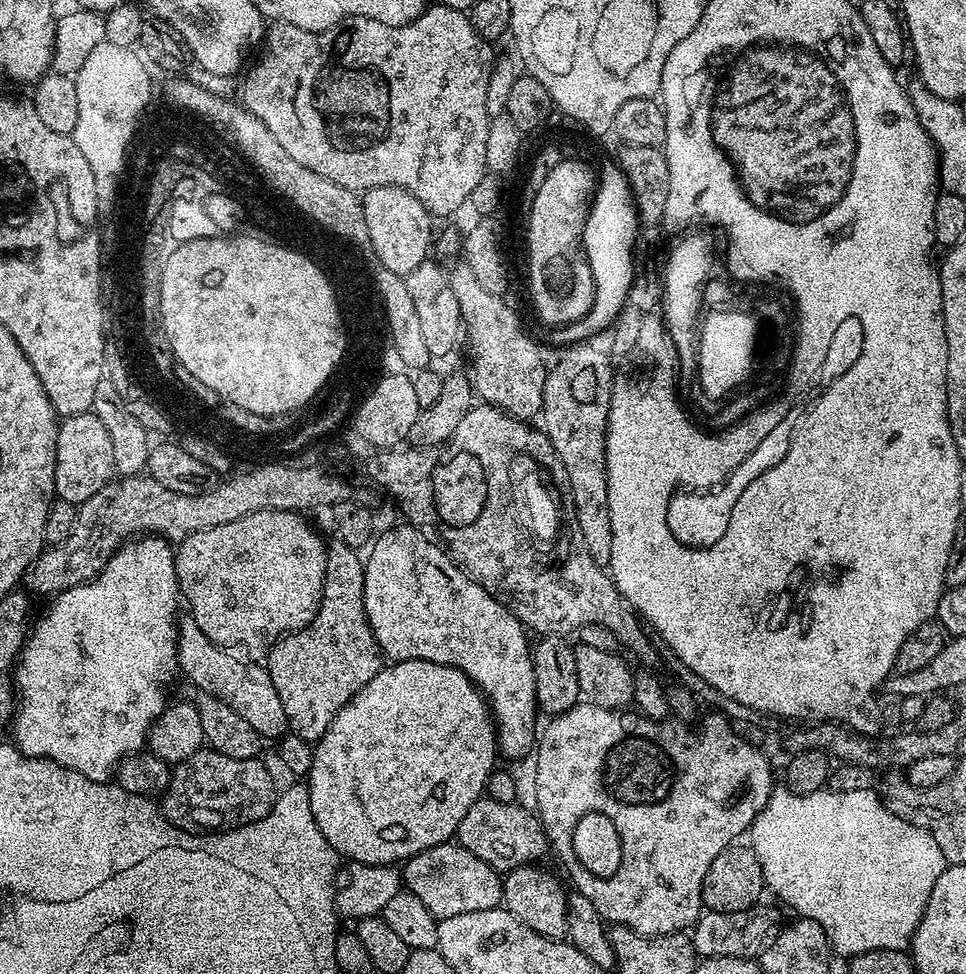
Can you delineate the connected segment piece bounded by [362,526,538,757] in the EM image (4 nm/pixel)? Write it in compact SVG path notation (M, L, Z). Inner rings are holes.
M415 526L403 527L392 528L381 536L379 533L367 553L369 556L368 565L364 568L364 580L362 576L362 603L377 645L385 653L401 652L401 657L410 660L431 660L433 664L459 668L483 693L490 705L499 755L526 755L528 747L531 744L533 747L538 736L538 705L536 679L532 669L534 656L531 651L528 653L525 629L515 613L505 608L496 597L489 596L482 585L473 582L463 570L457 568L452 557L435 539L429 538Z

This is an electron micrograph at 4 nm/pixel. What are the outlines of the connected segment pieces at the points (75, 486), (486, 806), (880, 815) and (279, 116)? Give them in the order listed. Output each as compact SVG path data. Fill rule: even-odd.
M89 410L67 417L60 424L56 439L54 478L59 499L79 506L113 479L115 472L114 446L110 442L110 434L106 431L106 426L102 426L95 412Z
M487 798L475 800L466 810L466 818L458 826L455 839L474 858L482 858L490 867L499 869L500 860L516 860L512 862L536 862L539 856L549 851L548 837L544 834L544 825L535 811L520 808L519 803L507 804L494 802Z
M787 786L773 787L768 796L766 806L756 814L756 820L750 829L750 847L755 852L758 862L764 871L764 883L772 888L796 911L803 919L818 922L822 930L828 936L828 943L840 956L854 957L860 952L873 952L874 950L904 950L909 947L910 941L916 935L917 928L925 919L928 910L928 899L938 882L938 878L944 873L946 861L938 842L934 842L932 833L926 828L919 828L902 818L898 818L891 812L883 799L873 790L852 790L849 793L821 790L819 792L793 792Z
M436 2L436 5L425 7L421 16L414 18L408 24L402 26L386 26L386 22L378 22L374 18L366 18L365 16L351 16L346 18L340 24L336 24L332 28L327 28L325 32L307 32L306 30L298 30L298 26L290 26L289 24L273 23L267 29L266 35L262 40L264 53L260 56L260 61L253 66L248 72L248 77L242 80L242 94L244 90L243 107L251 116L256 116L262 122L266 122L266 130L270 130L270 134L274 134L274 138L278 138L278 142L286 150L286 154L290 154L290 158L294 158L294 162L302 162L302 166L306 166L306 170L314 170L314 174L322 174L322 178L330 178L330 182L338 182L338 186L346 186L351 192L363 194L370 188L405 188L410 194L414 194L414 198L418 198L418 202L422 202L422 206L433 216L448 216L451 212L456 212L460 207L467 205L471 198L471 191L474 190L476 180L479 180L481 164L485 153L485 139L488 133L489 114L486 110L486 86L488 85L488 76L492 73L494 63L493 45L487 40L483 40L474 30L474 26L468 21L467 11L451 8L442 2Z

